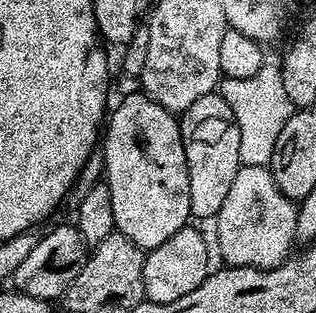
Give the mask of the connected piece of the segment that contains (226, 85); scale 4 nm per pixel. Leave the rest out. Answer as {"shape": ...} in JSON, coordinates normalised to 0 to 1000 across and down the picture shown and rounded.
{"shape":[[[835,211],[797,249],[756,256],[706,252],[696,268],[696,304],[734,339],[747,364],[747,403],[759,403],[759,505],[785,530],[851,527],[873,479],[873,441],[911,390],[924,335],[899,288],[899,249],[877,214]]]}

